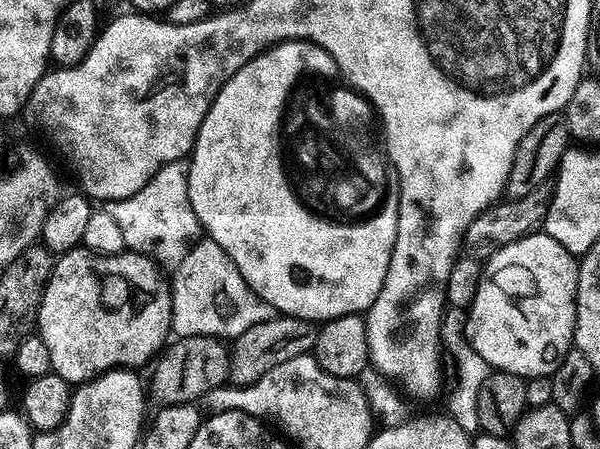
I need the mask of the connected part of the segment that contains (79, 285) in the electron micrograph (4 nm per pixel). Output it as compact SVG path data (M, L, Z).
M80 246L62 253L47 280L37 321L37 334L49 346L51 372L78 386L113 368L138 369L138 364L154 357L168 343L171 332L171 286L162 275L155 262L140 252L124 250L115 256L98 256Z

